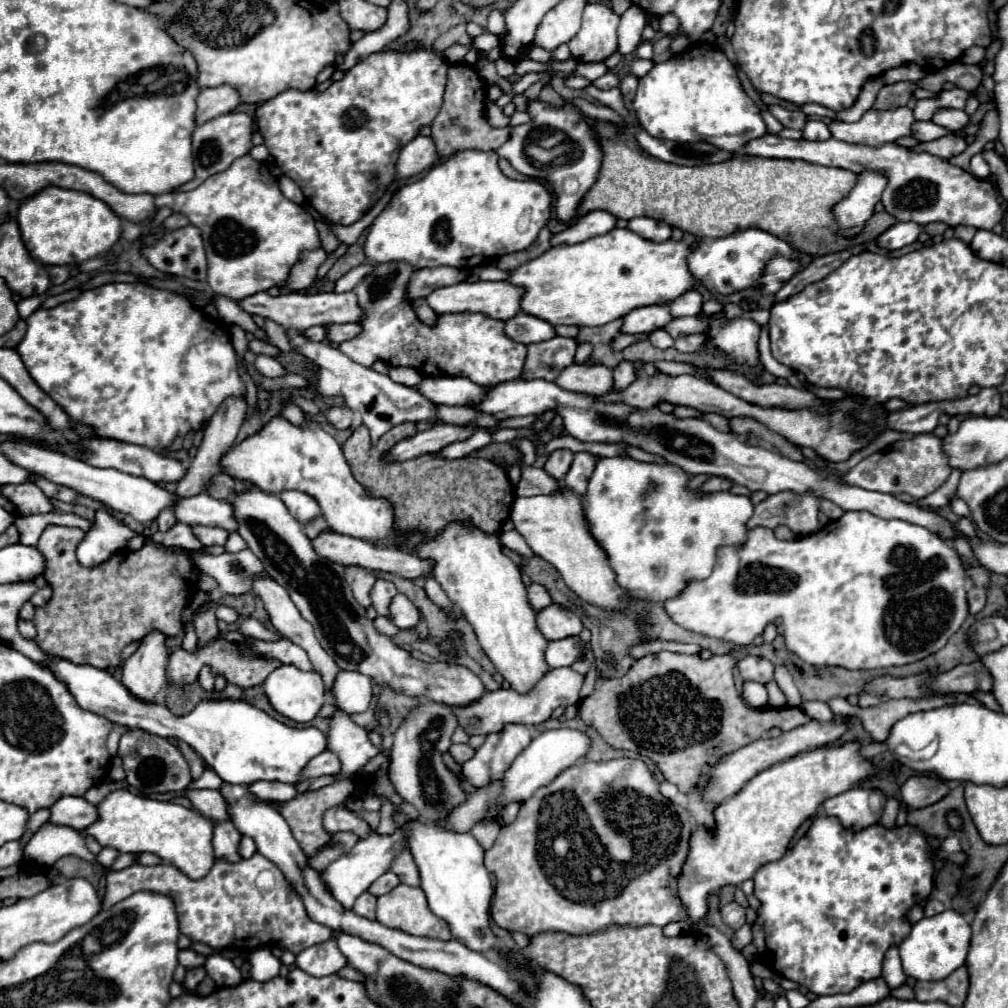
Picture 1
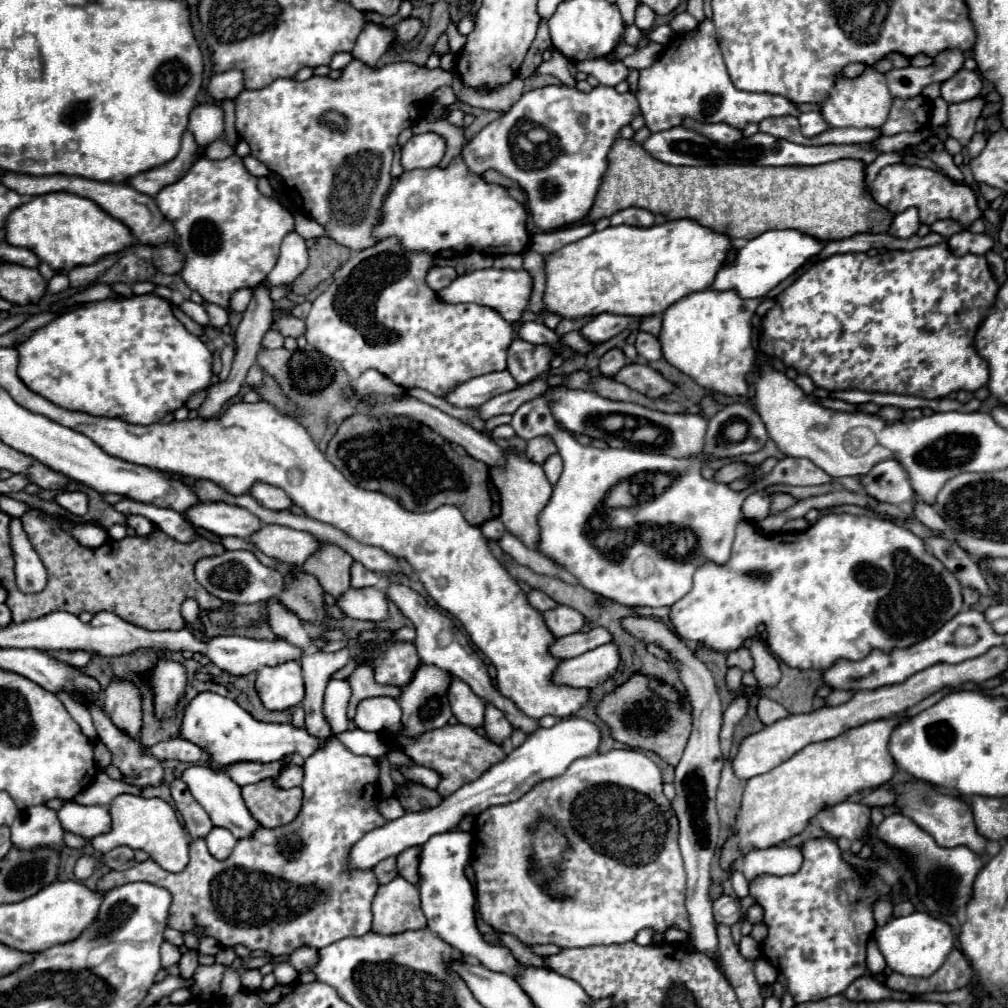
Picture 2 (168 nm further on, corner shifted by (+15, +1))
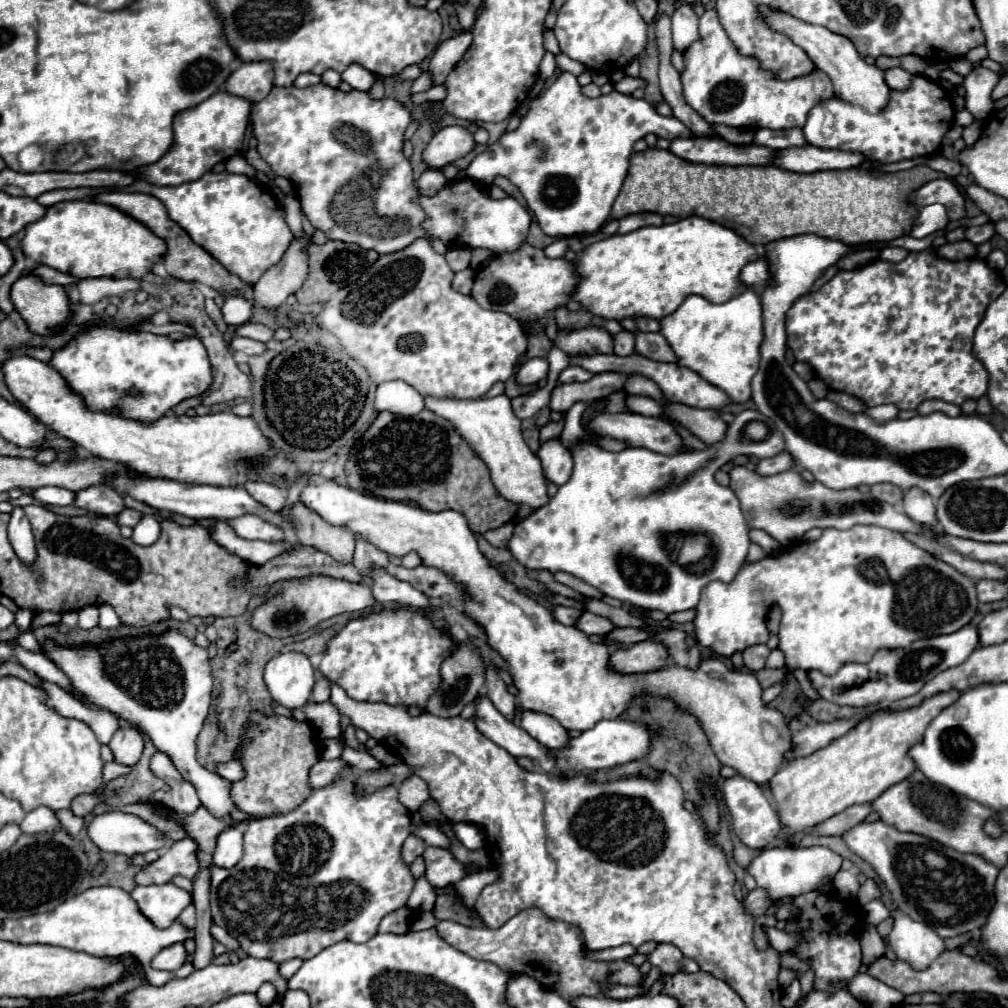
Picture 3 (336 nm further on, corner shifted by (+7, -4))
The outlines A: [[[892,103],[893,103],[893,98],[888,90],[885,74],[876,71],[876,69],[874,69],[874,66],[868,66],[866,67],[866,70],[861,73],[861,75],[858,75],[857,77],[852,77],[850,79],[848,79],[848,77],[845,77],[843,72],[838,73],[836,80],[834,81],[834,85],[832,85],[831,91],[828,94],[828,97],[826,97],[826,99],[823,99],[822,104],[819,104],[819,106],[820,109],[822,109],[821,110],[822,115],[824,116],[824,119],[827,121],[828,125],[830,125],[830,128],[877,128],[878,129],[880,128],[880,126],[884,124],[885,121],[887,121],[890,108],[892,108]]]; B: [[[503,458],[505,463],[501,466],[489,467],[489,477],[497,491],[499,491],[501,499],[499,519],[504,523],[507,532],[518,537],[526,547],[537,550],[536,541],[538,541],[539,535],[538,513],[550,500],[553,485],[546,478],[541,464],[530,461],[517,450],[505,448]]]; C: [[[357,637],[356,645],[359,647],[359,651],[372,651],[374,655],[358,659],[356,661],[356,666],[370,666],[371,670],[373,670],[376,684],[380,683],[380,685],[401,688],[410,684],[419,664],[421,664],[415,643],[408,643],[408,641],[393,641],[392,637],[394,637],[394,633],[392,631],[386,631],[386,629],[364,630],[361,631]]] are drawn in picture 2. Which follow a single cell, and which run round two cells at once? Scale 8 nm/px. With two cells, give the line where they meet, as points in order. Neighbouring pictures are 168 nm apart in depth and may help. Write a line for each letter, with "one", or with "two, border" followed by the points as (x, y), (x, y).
A: one
B: one
C: one

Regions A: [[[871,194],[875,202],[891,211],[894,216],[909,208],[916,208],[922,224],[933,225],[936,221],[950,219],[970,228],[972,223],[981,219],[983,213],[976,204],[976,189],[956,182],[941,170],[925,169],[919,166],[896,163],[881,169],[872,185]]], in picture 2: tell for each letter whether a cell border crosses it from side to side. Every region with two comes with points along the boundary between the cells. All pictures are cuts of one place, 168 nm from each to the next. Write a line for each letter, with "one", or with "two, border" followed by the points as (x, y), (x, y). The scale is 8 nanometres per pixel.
A: one

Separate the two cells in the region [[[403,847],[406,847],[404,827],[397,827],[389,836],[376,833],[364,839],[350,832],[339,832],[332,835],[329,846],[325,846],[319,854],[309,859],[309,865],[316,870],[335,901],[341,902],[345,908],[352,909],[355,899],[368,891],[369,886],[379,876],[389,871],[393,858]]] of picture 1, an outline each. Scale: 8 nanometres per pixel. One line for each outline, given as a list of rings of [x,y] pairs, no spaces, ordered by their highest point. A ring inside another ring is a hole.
[[[397,827],[391,835],[373,834],[369,838],[359,839],[353,848],[342,854],[336,860],[325,867],[325,870],[318,872],[320,880],[331,892],[335,901],[341,902],[343,907],[352,909],[355,899],[368,891],[369,886],[379,878],[379,876],[389,871],[393,858],[399,853],[401,848],[406,847],[404,842],[404,827]]]
[[[350,832],[333,834],[331,844],[325,846],[319,854],[309,859],[309,865],[312,866],[317,873],[325,870],[325,867],[328,866],[332,860],[336,860],[336,858],[339,858],[342,854],[351,850],[359,839],[358,836],[355,836],[355,834],[351,834]]]

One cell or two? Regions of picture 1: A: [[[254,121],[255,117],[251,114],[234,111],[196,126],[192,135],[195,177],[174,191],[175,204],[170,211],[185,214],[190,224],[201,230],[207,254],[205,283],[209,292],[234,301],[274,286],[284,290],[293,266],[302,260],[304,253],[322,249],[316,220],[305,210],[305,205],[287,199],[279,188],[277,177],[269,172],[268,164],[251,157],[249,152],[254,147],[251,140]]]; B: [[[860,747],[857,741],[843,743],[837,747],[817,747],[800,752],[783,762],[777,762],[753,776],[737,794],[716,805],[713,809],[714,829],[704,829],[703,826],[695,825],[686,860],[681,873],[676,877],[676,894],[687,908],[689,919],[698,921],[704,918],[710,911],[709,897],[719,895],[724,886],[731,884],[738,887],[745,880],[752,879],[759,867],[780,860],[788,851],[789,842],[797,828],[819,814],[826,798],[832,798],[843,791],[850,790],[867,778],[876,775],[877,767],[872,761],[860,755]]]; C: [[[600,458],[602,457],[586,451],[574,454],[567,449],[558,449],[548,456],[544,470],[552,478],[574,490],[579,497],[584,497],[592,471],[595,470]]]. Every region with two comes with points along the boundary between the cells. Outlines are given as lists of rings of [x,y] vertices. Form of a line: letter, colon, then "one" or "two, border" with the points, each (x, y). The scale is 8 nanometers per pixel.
A: two, border (249, 154), (247, 153), (235, 159), (225, 169), (210, 175), (192, 189), (178, 191)
B: one
C: two, border (574, 454), (570, 468), (562, 479), (562, 483)

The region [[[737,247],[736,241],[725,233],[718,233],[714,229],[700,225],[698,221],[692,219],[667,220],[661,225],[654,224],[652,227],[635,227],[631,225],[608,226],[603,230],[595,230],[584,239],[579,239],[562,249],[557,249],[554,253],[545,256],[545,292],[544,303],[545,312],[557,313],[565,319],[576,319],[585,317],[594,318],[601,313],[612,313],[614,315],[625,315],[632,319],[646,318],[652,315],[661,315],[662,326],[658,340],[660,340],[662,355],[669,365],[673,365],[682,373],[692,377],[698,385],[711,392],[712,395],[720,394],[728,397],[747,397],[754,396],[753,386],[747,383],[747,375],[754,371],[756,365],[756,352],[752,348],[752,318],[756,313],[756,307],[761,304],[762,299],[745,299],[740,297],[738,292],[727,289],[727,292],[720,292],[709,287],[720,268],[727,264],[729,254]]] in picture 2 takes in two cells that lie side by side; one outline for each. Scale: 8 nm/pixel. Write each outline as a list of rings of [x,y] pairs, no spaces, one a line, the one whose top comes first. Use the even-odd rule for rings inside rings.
[[[692,219],[667,220],[661,225],[654,224],[652,227],[618,225],[608,226],[606,229],[600,231],[595,230],[592,234],[584,237],[584,239],[569,243],[569,245],[562,247],[562,249],[557,249],[554,253],[545,256],[545,312],[557,313],[558,316],[565,319],[576,319],[580,317],[589,319],[594,318],[601,313],[625,315],[632,319],[640,317],[646,318],[652,315],[662,316],[662,313],[664,313],[670,305],[673,305],[676,301],[680,301],[682,297],[686,297],[686,295],[690,295],[690,293],[694,293],[695,291],[708,289],[712,286],[718,271],[722,266],[727,264],[729,254],[735,250],[736,247],[736,241],[733,241],[731,237],[725,233],[718,233],[718,231],[704,227],[704,225],[700,225],[698,221]]]
[[[708,288],[682,297],[680,301],[670,305],[661,316],[662,326],[658,340],[660,340],[664,360],[692,377],[698,385],[712,395],[751,398],[754,396],[754,390],[753,386],[747,383],[747,375],[754,371],[757,356],[752,348],[752,318],[761,301],[762,299],[740,297],[739,293],[732,289],[720,292]]]

